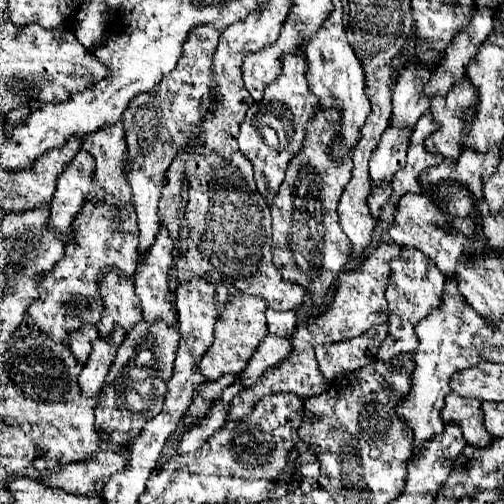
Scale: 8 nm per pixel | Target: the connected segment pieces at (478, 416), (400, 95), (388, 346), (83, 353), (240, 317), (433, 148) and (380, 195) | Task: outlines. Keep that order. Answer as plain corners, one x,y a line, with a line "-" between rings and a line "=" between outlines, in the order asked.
454,392
446,396
446,404
442,408
442,422
454,422
464,434
464,440
468,444
486,444
486,440
492,440
490,434
484,430
482,424
482,412
480,412
480,400
474,398
462,398
=
410,64
404,66
392,90
390,126
398,130
412,130
420,116
424,116
430,110
430,98
422,96
422,88
430,78
430,72
426,72
426,68
410,72
408,68
=
404,246
402,254
392,260
392,272
390,272
388,290
386,290
386,300
390,310
388,336
382,340
378,348
378,358
382,362
390,362
394,356
404,352
414,352
414,348
418,346
418,338
414,336
414,326
440,306
444,284
446,284
446,276
442,276
436,264
416,248
=
80,328
78,332
74,332
74,336
70,336
70,350
76,356
78,362
86,364
90,350
92,350
92,340
98,338
98,330
96,328
=
234,292
234,296
222,306
214,328
214,342
198,362
198,368
206,376
206,380
218,380
224,374
238,376
246,368
248,360
252,358
256,348
268,334
264,310
266,310
266,302
262,298
246,296
242,292
=
462,80
444,98
432,100
432,118
438,130
426,138
426,150
440,154
446,160
458,160
462,148
458,140
462,138
462,112
474,102
474,92
470,92
470,82
=
382,184
382,188
374,188
372,186
372,194
370,194
370,210
372,210
372,216
378,218
378,212
380,212
380,206
390,198
390,184

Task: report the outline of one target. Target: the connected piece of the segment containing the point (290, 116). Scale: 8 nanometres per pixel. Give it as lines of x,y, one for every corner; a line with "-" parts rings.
296,52
282,58
282,76
266,86
264,98
248,108
246,118
240,124
238,144
254,166
256,188
264,200
272,200
278,194
286,168
290,160
302,150
306,128
316,114
314,96
310,96
310,90
306,88
306,76
302,76
302,68
306,68
302,56
304,52

